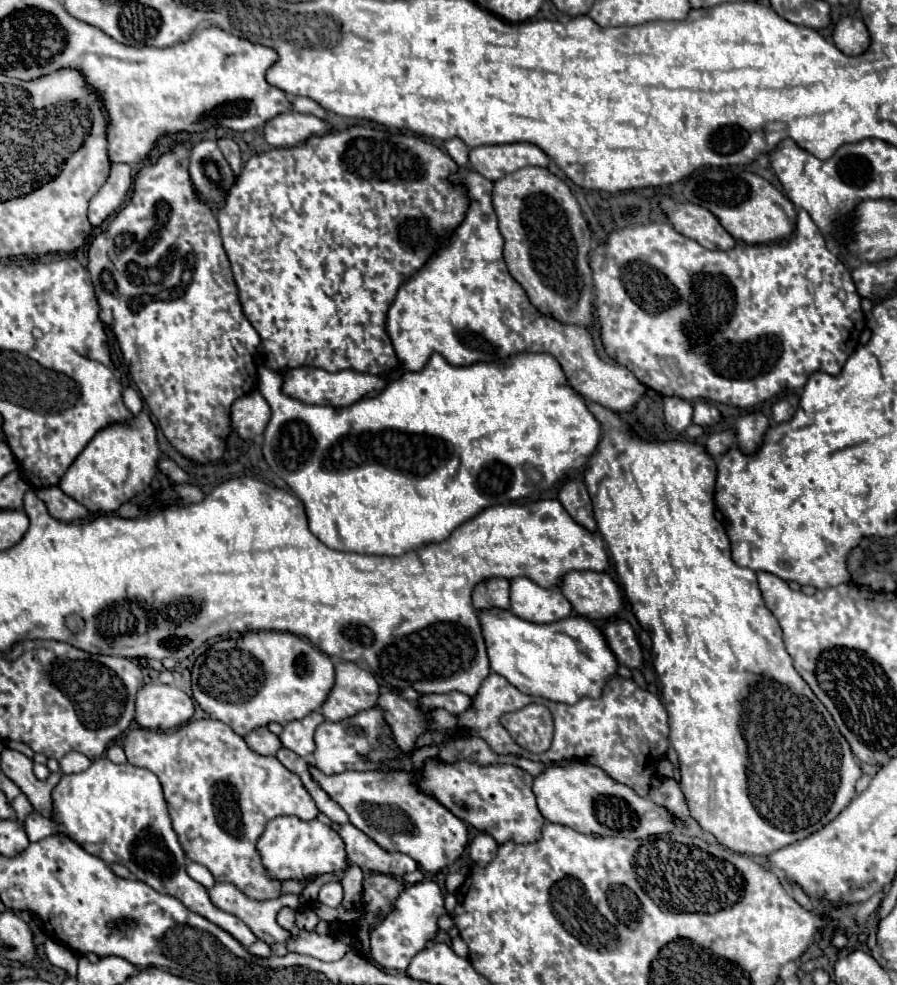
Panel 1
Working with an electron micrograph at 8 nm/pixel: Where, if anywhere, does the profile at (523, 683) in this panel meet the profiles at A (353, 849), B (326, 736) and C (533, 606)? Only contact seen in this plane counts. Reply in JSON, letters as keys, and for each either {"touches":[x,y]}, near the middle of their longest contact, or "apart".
{"A":"apart","B":"apart","C":{"touches":[536,622]}}

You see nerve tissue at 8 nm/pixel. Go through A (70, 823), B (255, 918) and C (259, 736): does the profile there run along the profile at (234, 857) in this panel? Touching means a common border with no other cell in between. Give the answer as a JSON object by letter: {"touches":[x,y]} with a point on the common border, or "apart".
{"A":{"touches":[166,803]},"B":{"touches":[244,893]},"C":{"touches":[256,751]}}

